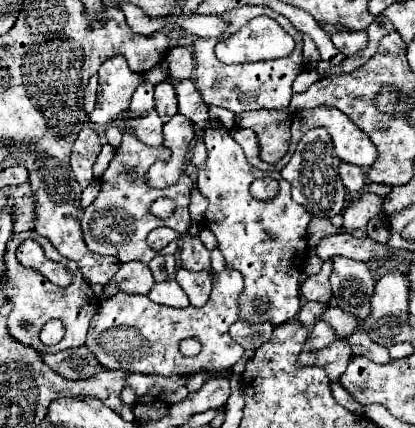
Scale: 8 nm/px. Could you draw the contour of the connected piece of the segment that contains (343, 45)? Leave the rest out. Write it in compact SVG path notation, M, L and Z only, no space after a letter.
M342 31L342 33L334 33L332 35L332 43L334 43L334 47L342 55L350 57L350 55L356 55L356 53L366 49L368 33L366 31Z

